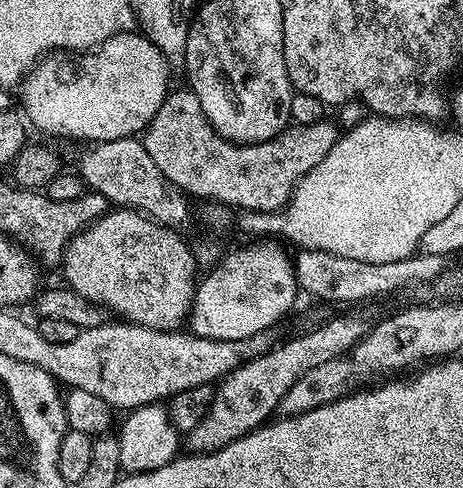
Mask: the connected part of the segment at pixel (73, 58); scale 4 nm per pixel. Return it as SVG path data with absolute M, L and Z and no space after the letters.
M134 32L113 35L94 51L48 53L23 79L21 109L32 126L35 124L41 132L52 133L55 137L76 137L82 143L135 137L147 128L153 115L157 115L161 103L167 98L167 80L171 77L167 65L168 57L148 37Z

